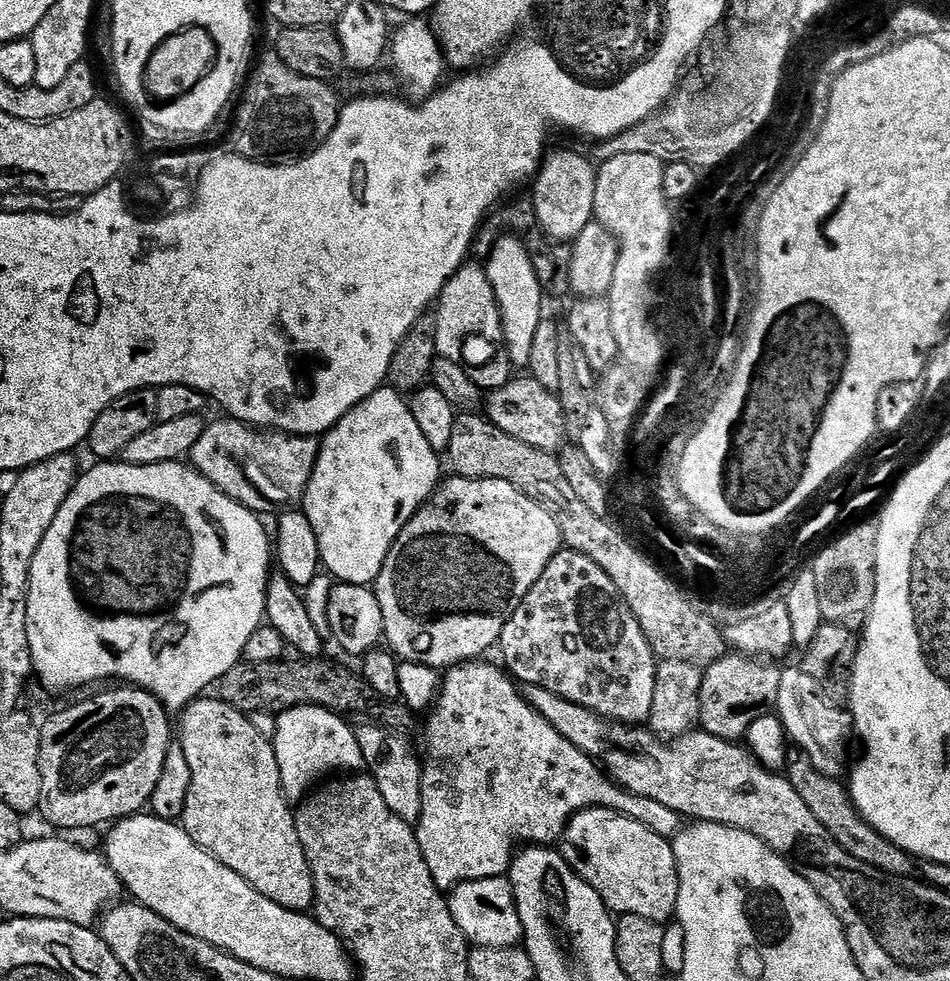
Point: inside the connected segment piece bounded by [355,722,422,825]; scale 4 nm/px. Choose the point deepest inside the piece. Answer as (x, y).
(395, 772)

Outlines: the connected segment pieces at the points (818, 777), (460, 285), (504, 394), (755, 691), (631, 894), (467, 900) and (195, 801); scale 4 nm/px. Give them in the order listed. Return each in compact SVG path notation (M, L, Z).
M792 750L788 754L786 775L794 786L798 798L810 806L810 814L822 822L822 826L832 835L832 840L846 850L858 862L866 866L874 866L874 870L882 870L887 876L911 877L914 872L914 860L907 852L903 852L898 846L894 846L882 834L878 834L866 821L860 819L856 808L853 807L850 794L839 779L823 776L816 767L808 761L808 757L799 751Z
M465 262L446 282L446 286L440 291L439 300L434 305L434 319L437 357L456 360L458 356L456 347L467 336L477 336L480 340L496 340L496 342L504 339L498 302L494 298L490 278L487 271L476 262Z
M513 378L506 386L491 389L483 401L482 412L498 430L506 430L506 434L526 442L526 446L555 453L565 443L564 416L557 394L531 378Z
M725 654L721 660L707 665L700 681L699 727L723 740L743 741L750 725L776 707L781 669L772 664L775 663L743 654Z
M586 808L568 821L558 851L586 883L598 890L609 912L646 918L661 926L675 917L680 883L669 837L646 830L634 818L617 816L605 808Z
M507 875L462 882L451 889L447 897L448 909L458 922L458 930L477 948L514 948L521 943L524 927L516 909L512 881Z
M208 698L193 700L179 713L178 743L186 758L186 766L190 766L190 790L186 794L182 827L195 844L218 858L222 866L234 870L234 874L254 886L258 894L292 912L307 913L314 904L314 878L298 838L293 809L280 788L276 745L254 728L245 713L218 698L204 699Z

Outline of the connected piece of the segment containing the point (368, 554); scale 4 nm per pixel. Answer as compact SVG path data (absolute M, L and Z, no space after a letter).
M387 386L380 388L374 394L370 394L370 398L366 398L358 406L354 406L354 410L350 410L350 414L343 416L329 432L325 432L318 444L316 464L312 467L308 485L302 493L302 501L304 500L302 511L304 517L310 522L310 526L314 526L314 534L318 534L320 563L326 569L326 572L329 572L332 576L337 576L335 579L342 584L375 585L378 574L386 562L386 554L390 554L390 546L394 546L394 542L398 538L398 534L402 534L406 522L410 522L410 518L414 518L416 511L429 500L441 483L440 460L441 457L430 446L430 442L426 442L426 437L422 434L418 422L414 422L414 414L409 401L395 388Z

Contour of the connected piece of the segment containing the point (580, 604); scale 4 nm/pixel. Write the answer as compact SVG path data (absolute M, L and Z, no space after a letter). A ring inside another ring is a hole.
M562 550L548 563L506 622L499 652L503 667L521 685L544 687L616 723L634 726L648 719L656 655L614 582L584 554Z

